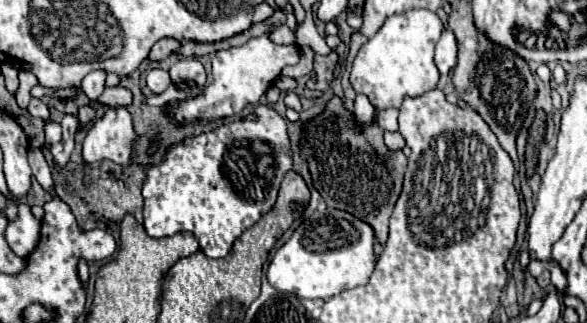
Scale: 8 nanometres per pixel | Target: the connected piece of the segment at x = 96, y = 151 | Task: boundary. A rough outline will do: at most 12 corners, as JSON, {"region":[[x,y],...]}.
{"region":[[105,108],[83,140],[83,162],[129,164],[135,138],[125,108]]}

